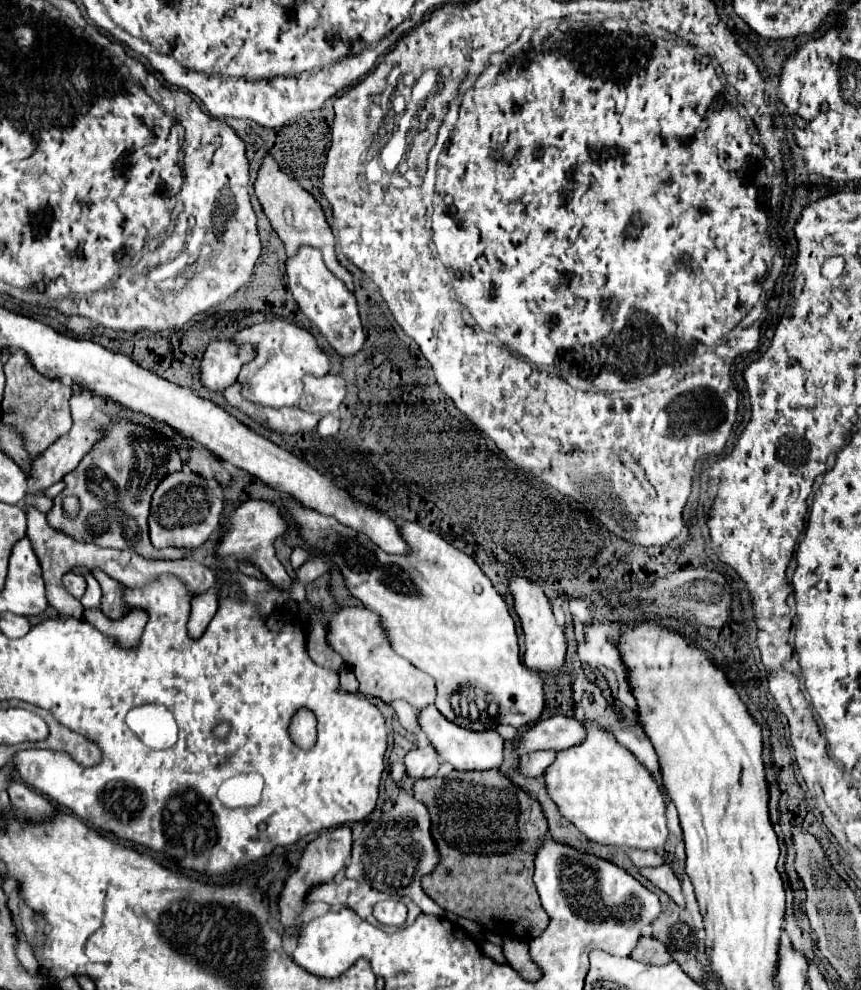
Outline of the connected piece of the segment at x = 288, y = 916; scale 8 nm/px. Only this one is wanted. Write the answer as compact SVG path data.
M337 827L337 829L329 829L329 831L323 831L317 839L309 841L305 851L303 851L303 857L299 861L299 867L297 871L287 879L285 883L285 889L281 893L281 899L279 899L279 907L281 907L281 923L285 929L291 929L295 925L295 919L297 915L301 913L301 909L305 907L305 895L307 891L317 885L317 883L325 883L325 881L331 881L335 877L337 871L341 871L345 867L345 859L349 859L351 855L351 829L349 827Z

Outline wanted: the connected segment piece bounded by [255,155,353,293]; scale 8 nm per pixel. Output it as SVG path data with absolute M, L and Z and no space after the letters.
M267 155L263 159L263 165L257 173L257 181L255 181L255 195L257 199L261 201L263 205L263 211L265 215L269 217L275 233L279 235L279 239L285 243L285 251L287 251L287 257L291 259L291 255L295 255L295 251L299 251L299 247L303 245L309 245L309 247L315 247L323 253L323 261L325 265L333 271L335 277L339 277L347 289L353 293L353 279L351 279L351 273L337 261L337 255L335 255L335 237L331 233L331 225L327 223L325 219L325 213L319 205L319 201L309 195L297 181L293 181L291 177L287 177L279 165L275 163L275 159L271 155Z

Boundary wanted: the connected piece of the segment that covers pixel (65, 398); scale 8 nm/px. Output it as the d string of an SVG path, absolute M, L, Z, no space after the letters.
M23 349L11 353L9 361L5 363L5 379L7 383L5 383L5 397L1 401L1 421L17 427L23 433L27 451L39 455L71 429L71 413L69 413L71 387L65 387L59 379L39 375L39 371L31 367L31 361L27 359L27 353L23 353Z

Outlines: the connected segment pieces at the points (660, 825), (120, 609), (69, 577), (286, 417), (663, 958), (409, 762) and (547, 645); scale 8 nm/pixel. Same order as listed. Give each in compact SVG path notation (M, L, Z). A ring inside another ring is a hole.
M587 725L587 739L581 745L557 753L555 763L545 771L545 783L561 815L567 817L591 841L615 847L643 849L643 851L645 849L657 851L667 841L669 829L665 817L665 797L659 791L657 781L627 747L617 743L615 737L599 729L597 725Z
M95 569L95 579L99 581L101 589L103 589L103 599L101 599L101 611L109 617L109 619L121 619L125 613L125 603L123 603L123 585L115 579L111 579L109 575L105 575L103 571Z
M67 573L67 575L63 575L63 585L65 585L67 591L69 591L73 597L77 597L77 599L83 597L85 587L87 587L85 577L83 577L83 575L75 575L75 573Z
M233 383L231 387L227 387L223 391L223 395L229 401L229 405L241 409L243 413L247 413L249 417L253 417L261 425L267 425L269 429L281 431L281 433L305 433L305 431L313 431L317 427L319 419L321 419L319 415L307 413L307 411L303 411L299 407L283 407L283 409L259 407L257 403L251 403L251 401L243 399L239 383Z
M641 937L637 947L633 949L631 957L637 961L643 961L647 965L667 965L673 961L667 947L663 943L659 943L657 939L649 939L649 937Z
M427 745L427 747L417 747L413 751L407 753L405 757L405 767L407 767L407 775L419 779L419 777L435 777L439 771L439 755L437 751Z
M515 575L509 579L509 591L513 595L513 605L519 615L521 627L525 631L525 665L529 669L543 669L551 673L553 677L559 677L565 673L565 651L567 651L567 639L563 629L557 625L549 599L545 597L543 589L533 583L527 577Z

